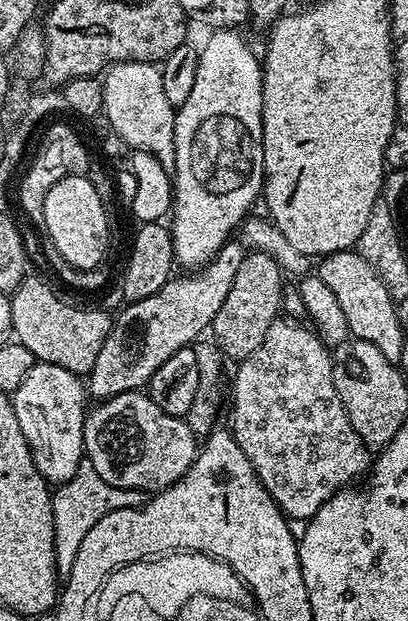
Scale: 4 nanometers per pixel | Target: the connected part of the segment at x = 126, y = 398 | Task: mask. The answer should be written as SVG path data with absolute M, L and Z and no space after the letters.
M146 391L122 392L94 406L96 408L92 412L90 409L83 421L83 451L86 463L91 464L93 470L97 470L97 474L109 482L109 486L137 490L144 494L164 492L191 469L197 455L196 434L184 417L161 410Z

